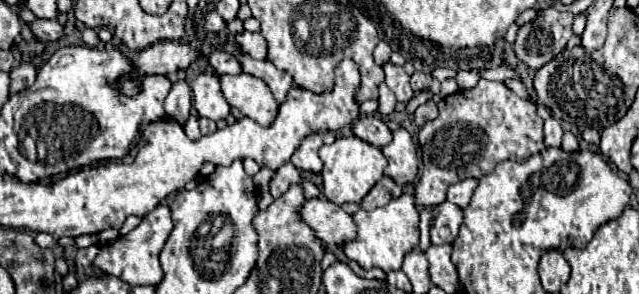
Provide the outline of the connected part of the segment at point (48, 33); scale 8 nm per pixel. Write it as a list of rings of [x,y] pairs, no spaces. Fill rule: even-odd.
[[[35,19],[29,29],[41,41],[59,41],[63,37],[63,27],[55,19]]]

